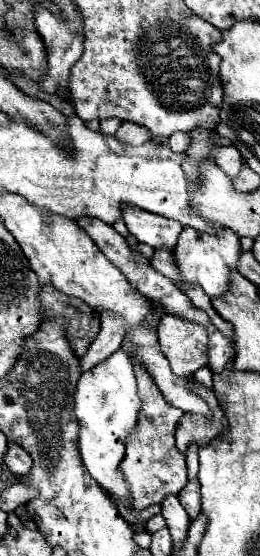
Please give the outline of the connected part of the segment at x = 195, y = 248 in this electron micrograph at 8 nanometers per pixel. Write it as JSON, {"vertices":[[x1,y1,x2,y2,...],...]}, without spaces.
{"vertices":[[183,228,175,246,175,260,183,280,199,284,205,290,205,294,213,298,227,292,229,272,237,268,239,252,241,252,239,236,229,232,229,228,223,228,219,234,207,234,207,232,197,232,193,228]]}

